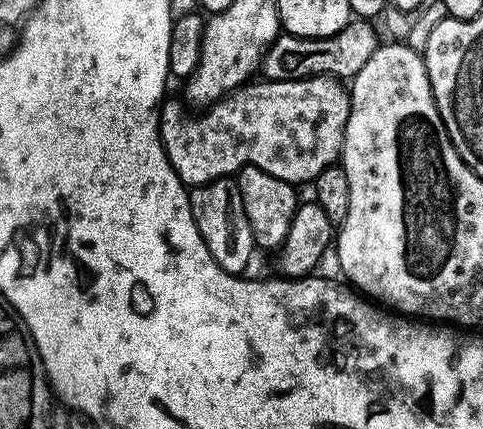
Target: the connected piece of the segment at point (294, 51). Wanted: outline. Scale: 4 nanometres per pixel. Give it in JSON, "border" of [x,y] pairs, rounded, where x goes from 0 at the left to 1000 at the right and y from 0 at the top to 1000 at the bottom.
{"border":[[[729,47],[704,75],[677,89],[621,89],[609,82],[580,79],[565,103],[553,110],[538,156],[553,189],[644,182],[656,172],[683,172],[692,182],[731,186],[762,149],[770,121],[787,105],[783,79],[774,72],[776,54],[766,47]]]}

